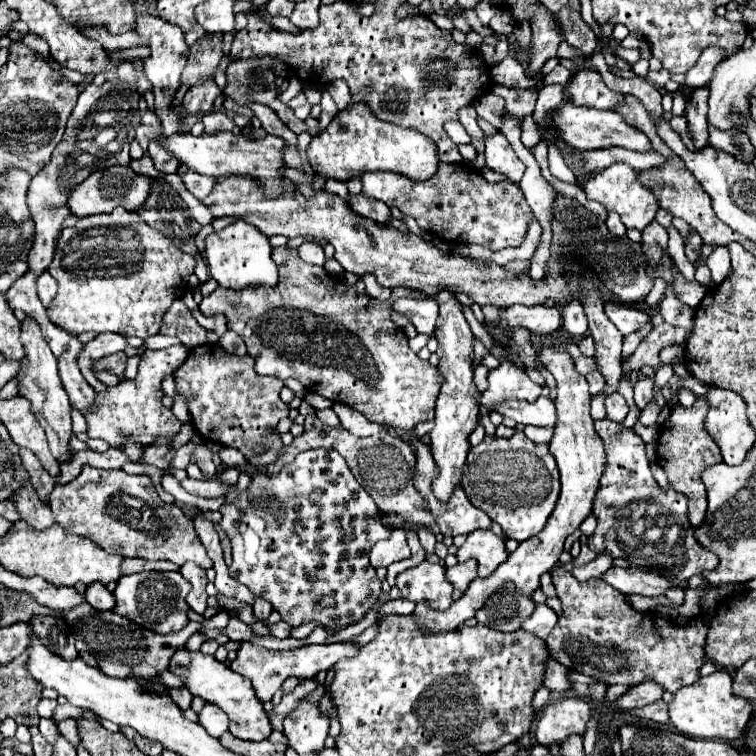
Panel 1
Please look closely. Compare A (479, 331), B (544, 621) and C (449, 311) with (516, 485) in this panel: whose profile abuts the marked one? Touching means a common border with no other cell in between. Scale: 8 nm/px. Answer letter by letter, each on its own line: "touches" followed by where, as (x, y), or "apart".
A: apart
B: apart
C: touches (462, 466)

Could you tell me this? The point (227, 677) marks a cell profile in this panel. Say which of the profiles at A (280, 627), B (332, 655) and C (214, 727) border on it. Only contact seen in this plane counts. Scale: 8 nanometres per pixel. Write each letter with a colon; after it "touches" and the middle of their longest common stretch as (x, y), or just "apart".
A: apart
B: touches (248, 680)
C: touches (222, 710)

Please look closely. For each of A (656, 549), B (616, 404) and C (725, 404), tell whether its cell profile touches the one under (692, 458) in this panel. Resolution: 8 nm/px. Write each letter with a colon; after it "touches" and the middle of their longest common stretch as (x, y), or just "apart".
A: touches (687, 505)
B: apart
C: touches (708, 431)

